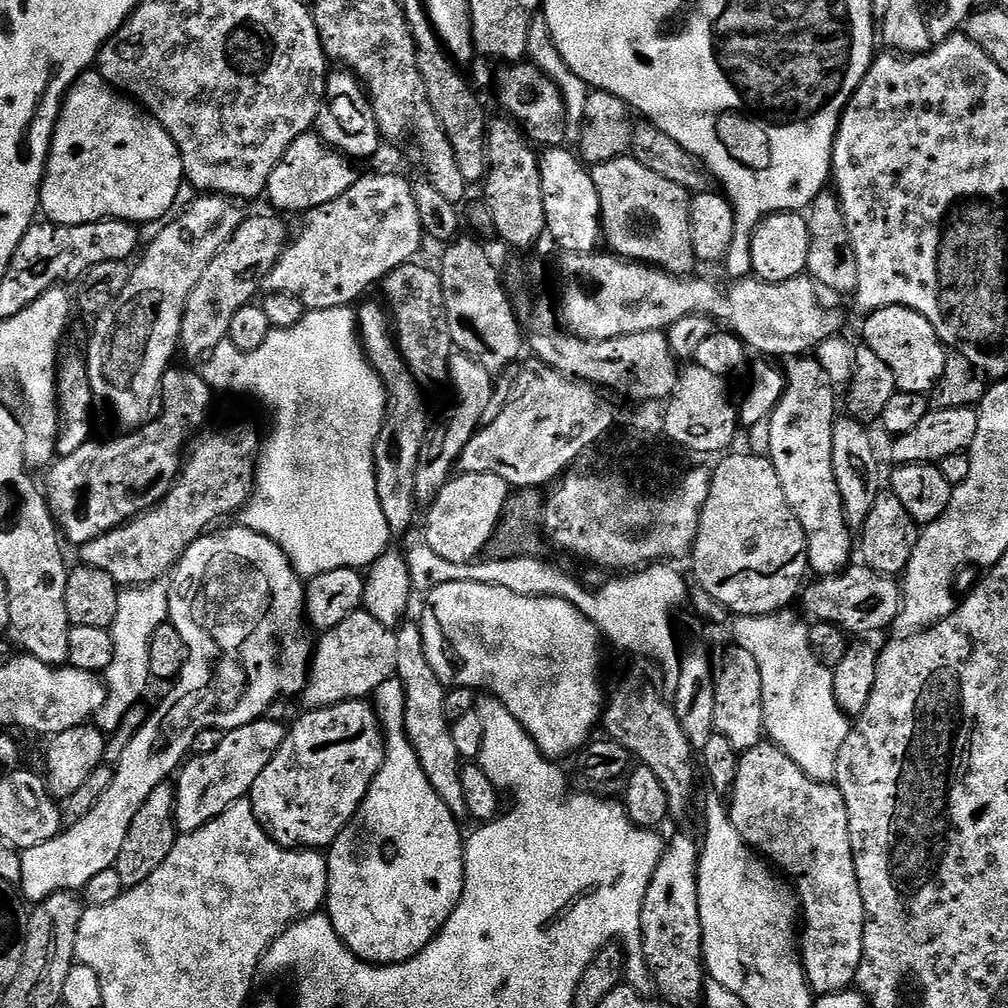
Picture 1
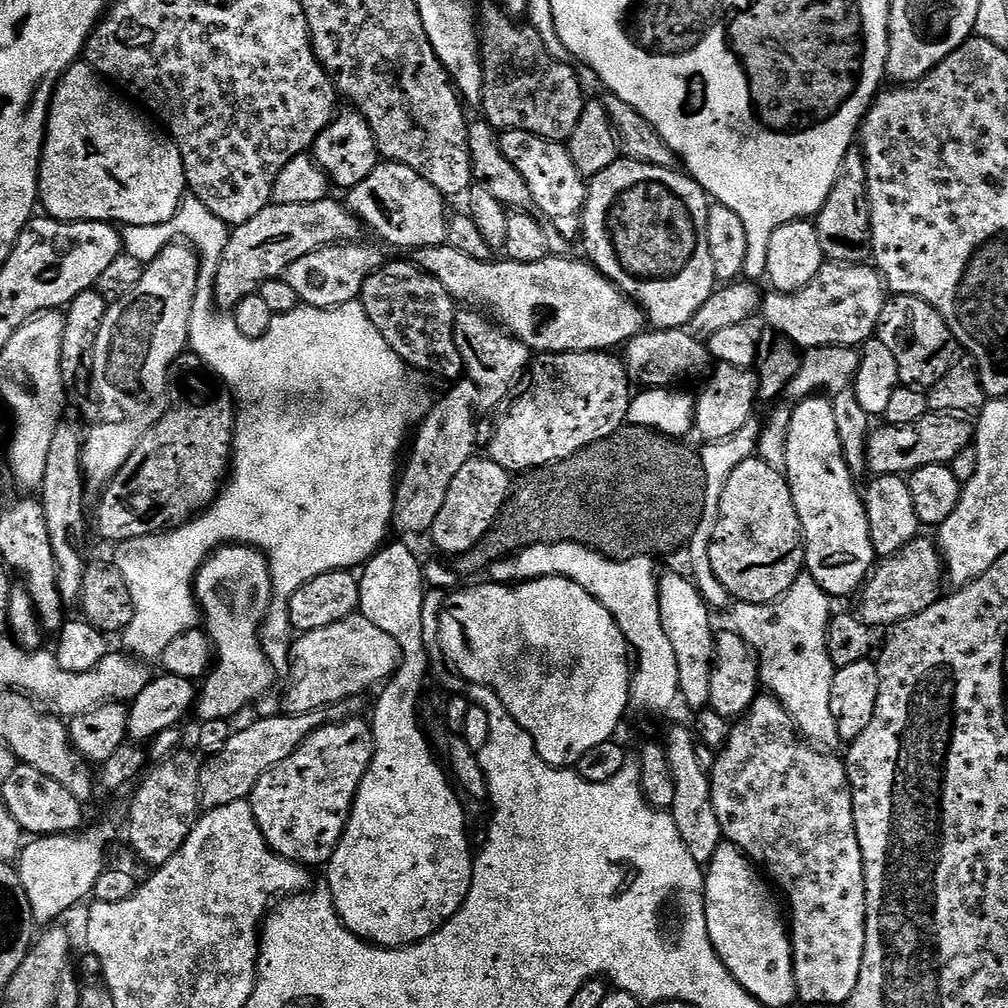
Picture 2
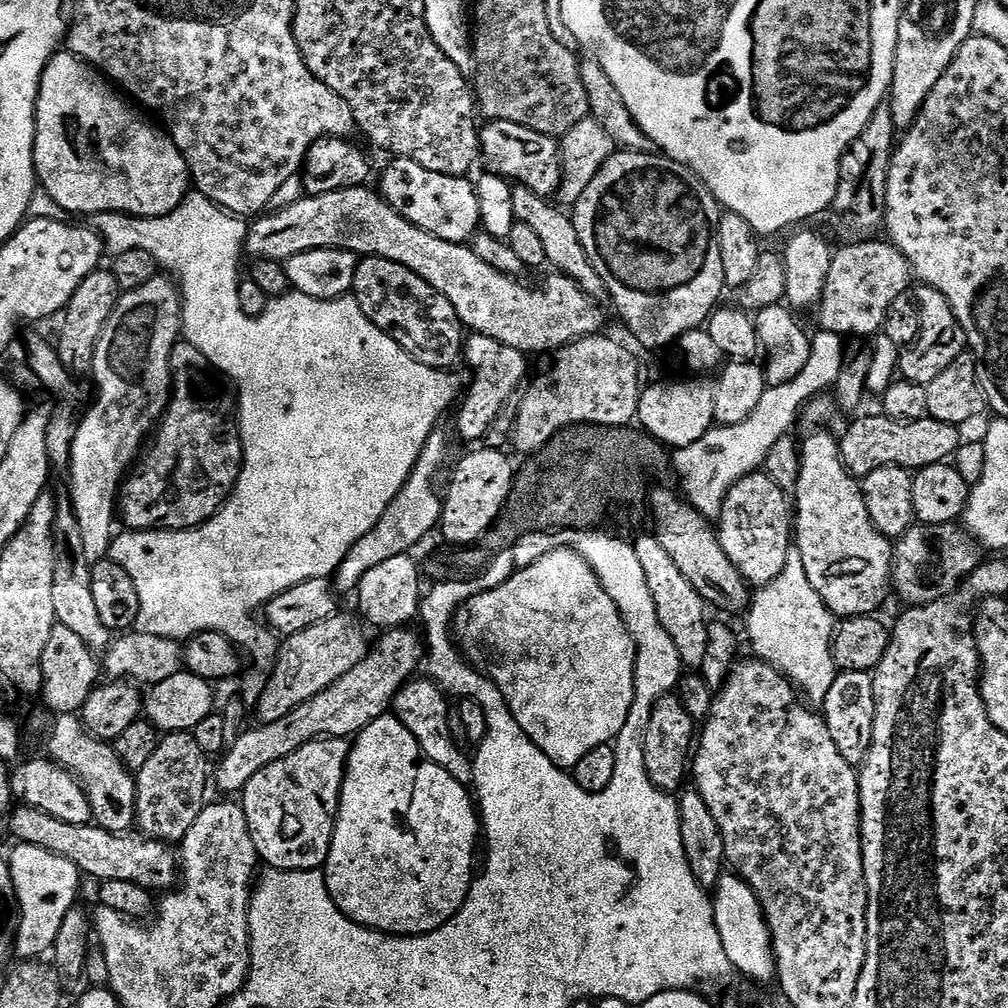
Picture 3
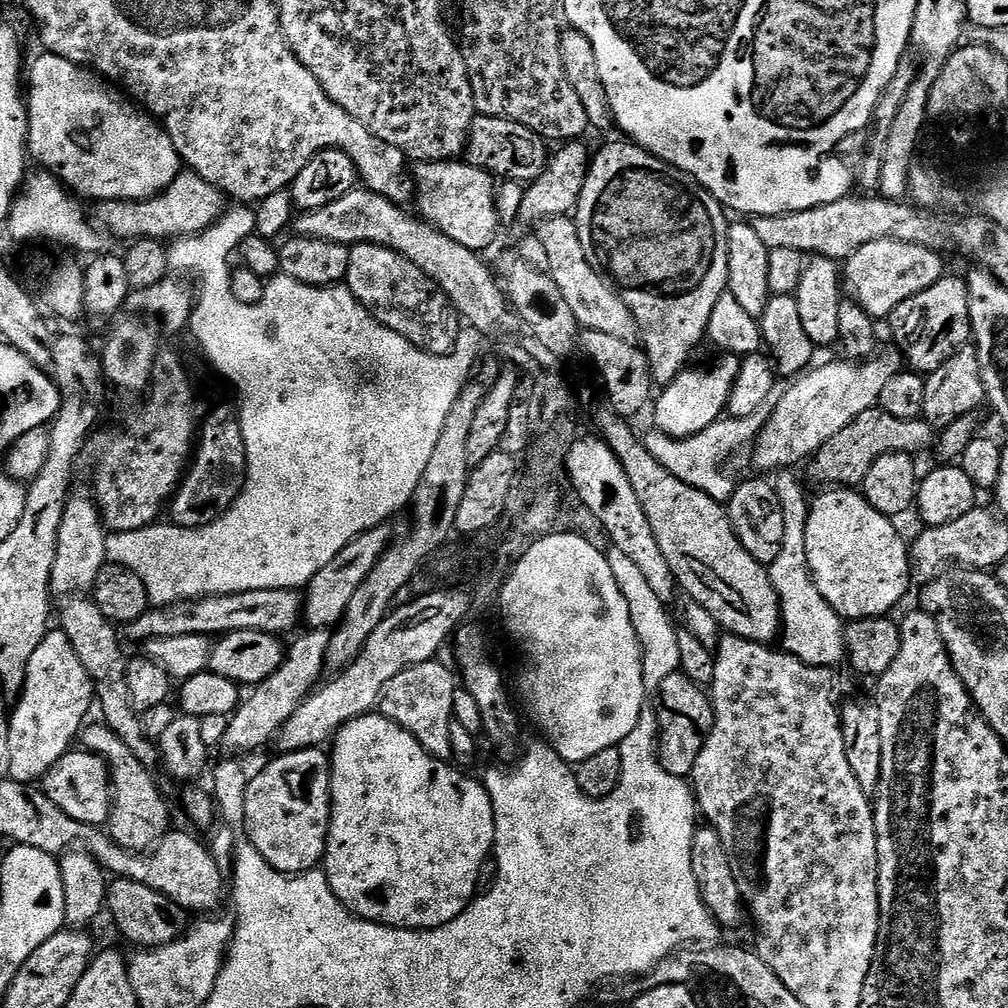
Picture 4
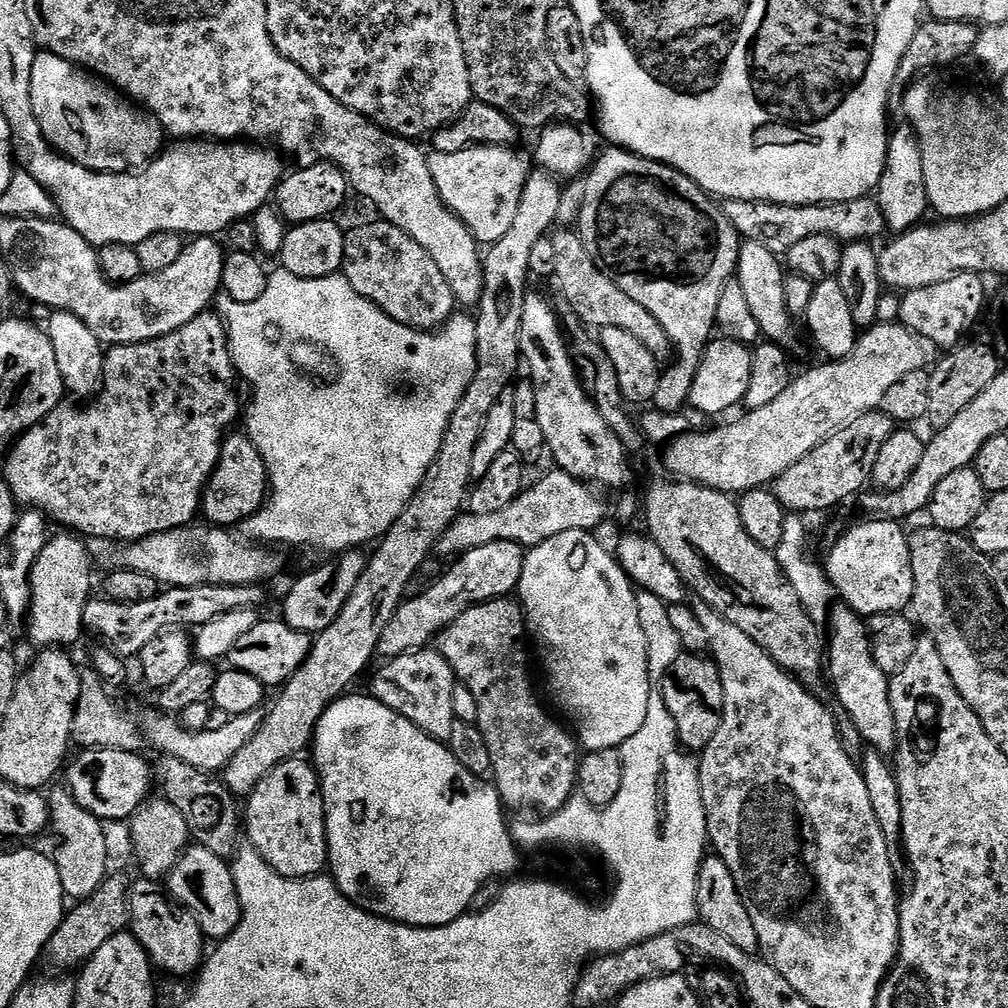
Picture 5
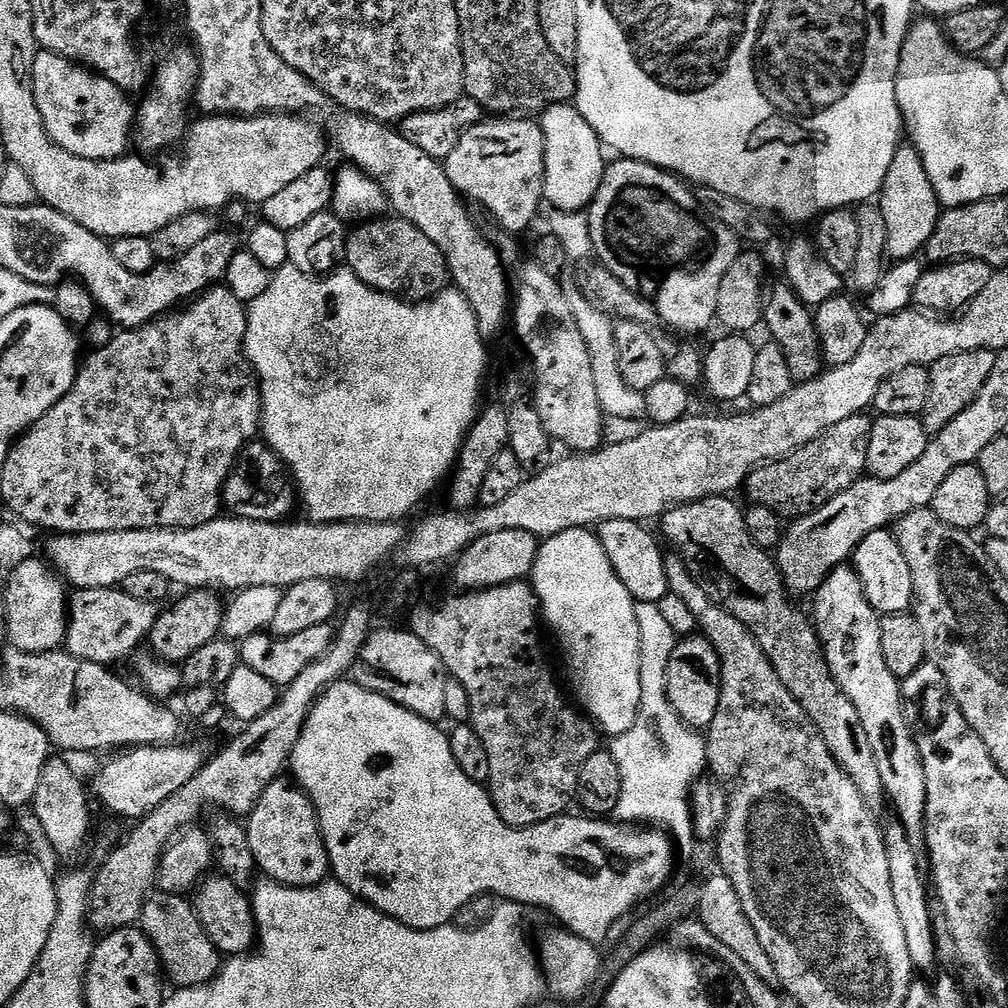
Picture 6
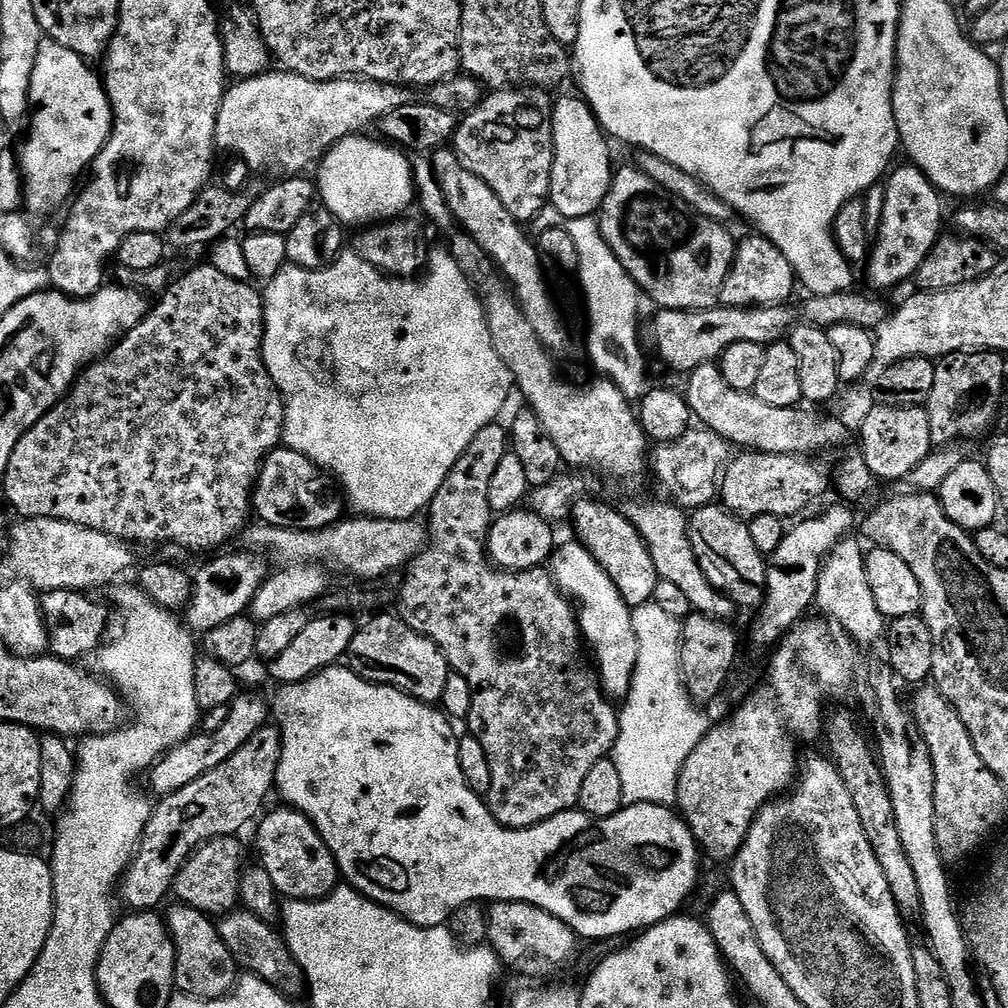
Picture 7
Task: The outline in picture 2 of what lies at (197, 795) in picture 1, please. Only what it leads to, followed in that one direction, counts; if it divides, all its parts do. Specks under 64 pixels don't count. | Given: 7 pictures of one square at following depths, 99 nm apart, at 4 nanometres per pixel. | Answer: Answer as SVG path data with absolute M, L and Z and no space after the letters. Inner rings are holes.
M353 698L343 704L329 704L316 712L307 712L297 716L268 716L265 720L256 720L244 729L233 731L230 742L226 742L226 750L207 757L200 769L200 803L205 809L230 806L230 802L248 800L254 786L278 762L290 758L298 746L314 730L324 727L325 724L339 724L341 720L356 718L361 715L365 701Z

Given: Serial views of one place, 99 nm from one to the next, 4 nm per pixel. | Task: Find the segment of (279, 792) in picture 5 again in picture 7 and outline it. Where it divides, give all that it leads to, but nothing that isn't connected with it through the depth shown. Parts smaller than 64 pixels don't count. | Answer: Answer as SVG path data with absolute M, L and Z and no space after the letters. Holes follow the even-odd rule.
M291 806L279 807L259 821L260 829L256 832L259 867L270 874L276 891L288 900L323 900L331 896L342 880L334 854L304 813Z

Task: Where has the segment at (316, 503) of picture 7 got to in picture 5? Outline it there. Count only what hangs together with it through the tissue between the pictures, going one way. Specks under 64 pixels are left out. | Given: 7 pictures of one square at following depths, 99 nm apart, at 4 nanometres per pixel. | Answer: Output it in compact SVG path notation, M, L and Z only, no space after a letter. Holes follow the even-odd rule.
M232 430L225 435L224 445L220 447L218 466L214 474L208 479L204 488L202 501L202 516L205 516L209 525L217 528L231 529L232 524L243 525L254 513L264 507L268 493L268 471L264 465L262 454L254 446L247 431Z

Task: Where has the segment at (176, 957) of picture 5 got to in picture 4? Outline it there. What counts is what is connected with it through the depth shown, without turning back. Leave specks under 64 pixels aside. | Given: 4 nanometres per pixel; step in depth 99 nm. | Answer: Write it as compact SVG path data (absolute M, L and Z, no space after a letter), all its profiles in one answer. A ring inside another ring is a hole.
M116 878L108 886L107 915L112 915L116 928L137 949L147 950L161 948L170 942L180 939L190 924L189 913L174 903L166 894L158 894L158 890L150 890L150 886L142 886L142 882L134 882Z

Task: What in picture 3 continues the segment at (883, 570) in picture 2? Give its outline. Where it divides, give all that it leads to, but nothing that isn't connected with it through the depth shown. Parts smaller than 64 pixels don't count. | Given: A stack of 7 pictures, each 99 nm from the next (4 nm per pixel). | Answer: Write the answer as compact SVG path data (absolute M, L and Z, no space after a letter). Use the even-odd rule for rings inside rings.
M917 523L895 543L892 586L895 595L897 592L906 602L905 605L926 605L956 591L981 563L982 550L963 527L956 524Z

